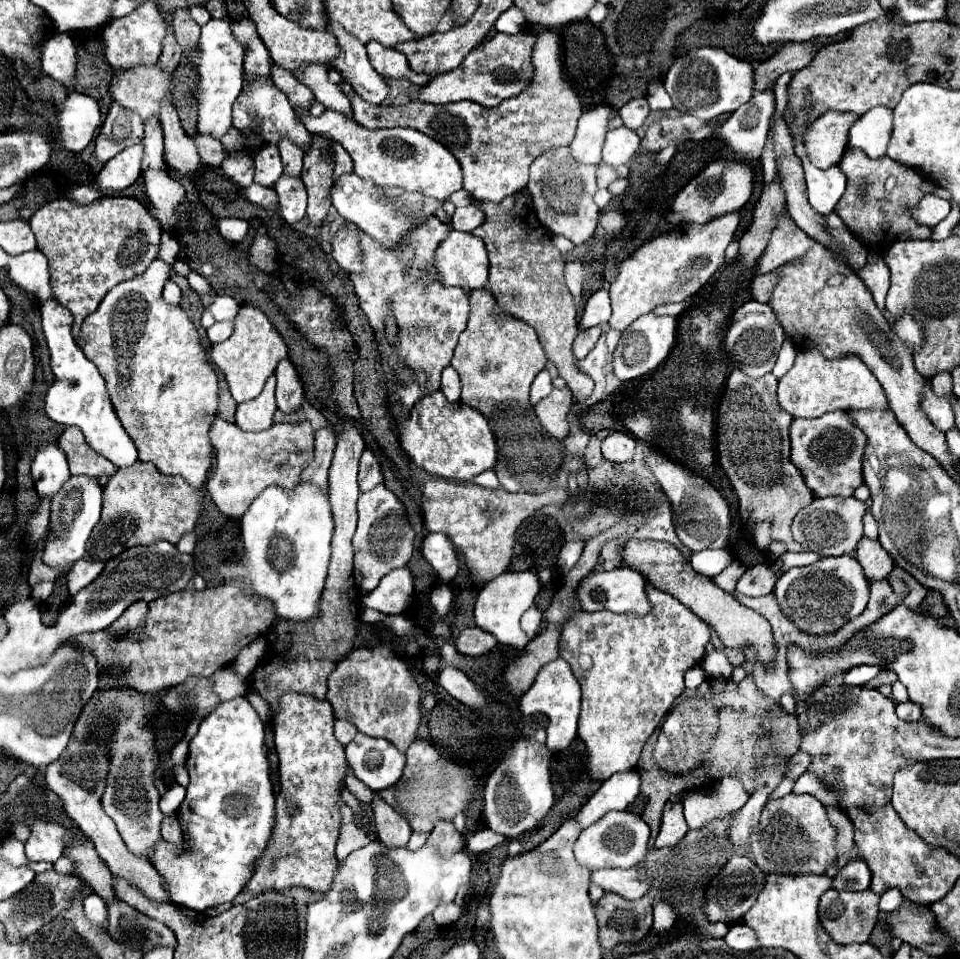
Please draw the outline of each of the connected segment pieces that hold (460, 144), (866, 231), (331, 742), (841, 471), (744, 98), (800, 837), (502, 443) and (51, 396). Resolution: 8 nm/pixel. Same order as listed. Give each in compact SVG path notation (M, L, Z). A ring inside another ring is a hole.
M545 29L537 35L533 47L533 77L529 85L515 97L501 101L497 107L483 107L473 101L459 101L451 105L407 103L399 107L381 107L363 101L357 93L349 97L353 119L367 127L413 127L445 145L459 161L463 171L463 189L475 199L499 203L503 197L527 185L529 165L539 153L569 145L575 137L581 103L571 83L561 75L559 35Z
M853 147L843 153L839 169L847 177L847 189L839 199L835 213L869 251L883 253L891 241L903 235L911 235L911 239L927 239L931 235L931 229L917 225L907 213L907 209L911 205L917 205L917 201L923 197L919 189L923 177L917 175L913 169L895 163L887 155L881 159L869 159L863 151Z
M287 693L279 701L279 713L273 721L275 729L275 749L279 755L279 783L281 791L275 801L275 825L271 839L261 857L253 863L251 879L247 881L243 893L263 893L269 889L287 889L287 887L303 887L317 893L327 893L331 889L335 871L337 871L337 857L335 857L335 843L339 837L341 813L341 789L345 787L347 777L347 761L343 753L343 745L333 735L333 709L329 701L317 701L307 695Z
M831 411L813 421L793 421L789 429L791 437L791 463L801 471L805 485L815 497L841 495L851 497L853 491L863 483L861 455L865 449L863 431L855 429L845 411ZM815 441L815 451L809 451Z
M699 47L681 55L665 75L665 89L673 99L675 109L695 115L703 121L715 119L723 113L733 113L751 99L753 69L747 61L739 61L725 49Z
M785 795L763 807L755 837L751 837L751 851L761 871L799 875L817 873L823 875L837 859L835 853L835 829L827 821L825 807L813 795Z
M473 289L469 293L469 305L469 323L459 335L459 343L451 359L451 367L457 369L463 383L461 401L483 413L495 433L499 451L495 473L499 483L513 493L545 491L553 481L555 469L561 469L559 465L563 465L565 459L561 443L549 437L543 425L539 425L529 403L531 383L547 363L545 351L539 345L535 331L525 321L495 315L495 297L487 289Z
M55 299L43 301L41 303L41 319L43 319L43 331L45 339L49 345L51 353L51 369L55 373L55 381L47 391L45 399L45 413L49 419L61 425L73 425L79 427L85 435L85 441L89 447L109 461L113 461L117 467L127 467L133 465L137 459L135 453L135 443L127 437L125 429L119 425L119 419L115 417L113 405L107 397L105 381L99 375L97 367L87 361L83 351L75 345L71 325L73 325L73 315L69 309L59 305Z

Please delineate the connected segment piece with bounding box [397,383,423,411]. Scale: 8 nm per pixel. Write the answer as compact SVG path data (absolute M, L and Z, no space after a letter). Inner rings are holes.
M413 383L413 385L409 385L409 387L405 387L405 389L401 389L399 393L397 393L397 397L399 397L399 401L403 403L403 407L405 407L405 411L407 409L411 409L411 405L419 399L423 395L423 391Z

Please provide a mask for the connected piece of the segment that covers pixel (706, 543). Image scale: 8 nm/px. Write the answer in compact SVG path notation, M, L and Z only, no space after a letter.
M651 451L645 457L645 463L671 501L673 525L675 525L675 533L681 539L681 543L685 547L689 547L691 551L701 551L701 549L707 549L707 547L713 547L713 549L725 547L727 539L729 539L731 517L729 517L729 505L719 495L719 491L713 489L703 477L695 475L693 471L685 469L683 465L669 461L667 457L663 457L655 451Z

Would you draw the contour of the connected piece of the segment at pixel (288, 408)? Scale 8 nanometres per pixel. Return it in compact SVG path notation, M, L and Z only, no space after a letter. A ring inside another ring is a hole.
M289 359L279 361L275 369L275 377L277 377L277 407L283 413L291 413L299 409L301 399L303 399L303 387Z

